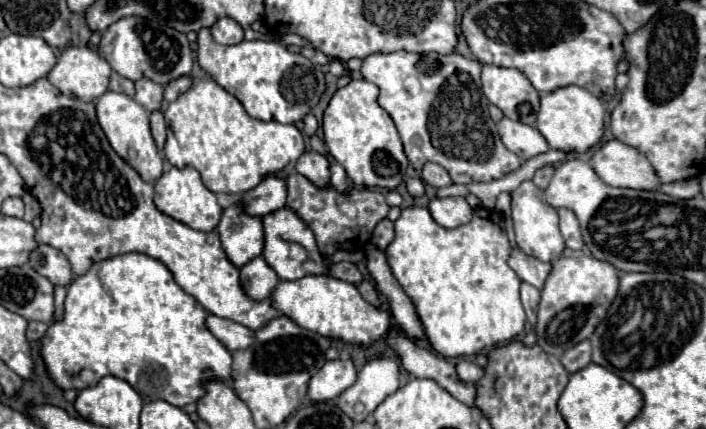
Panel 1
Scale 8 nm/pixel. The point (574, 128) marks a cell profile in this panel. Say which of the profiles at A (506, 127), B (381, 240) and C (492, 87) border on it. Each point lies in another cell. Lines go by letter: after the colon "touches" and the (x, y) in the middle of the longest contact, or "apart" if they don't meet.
A: touches (543, 137)
B: apart
C: touches (539, 109)

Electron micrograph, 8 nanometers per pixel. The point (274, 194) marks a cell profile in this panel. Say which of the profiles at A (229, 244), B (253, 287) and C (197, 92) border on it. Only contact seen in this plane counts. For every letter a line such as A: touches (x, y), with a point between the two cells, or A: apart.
A: touches (246, 211)
B: apart
C: touches (262, 181)

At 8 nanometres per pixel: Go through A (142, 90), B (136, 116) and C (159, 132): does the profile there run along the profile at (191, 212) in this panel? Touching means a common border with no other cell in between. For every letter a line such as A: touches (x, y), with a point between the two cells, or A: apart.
A: apart
B: touches (159, 176)
C: apart

